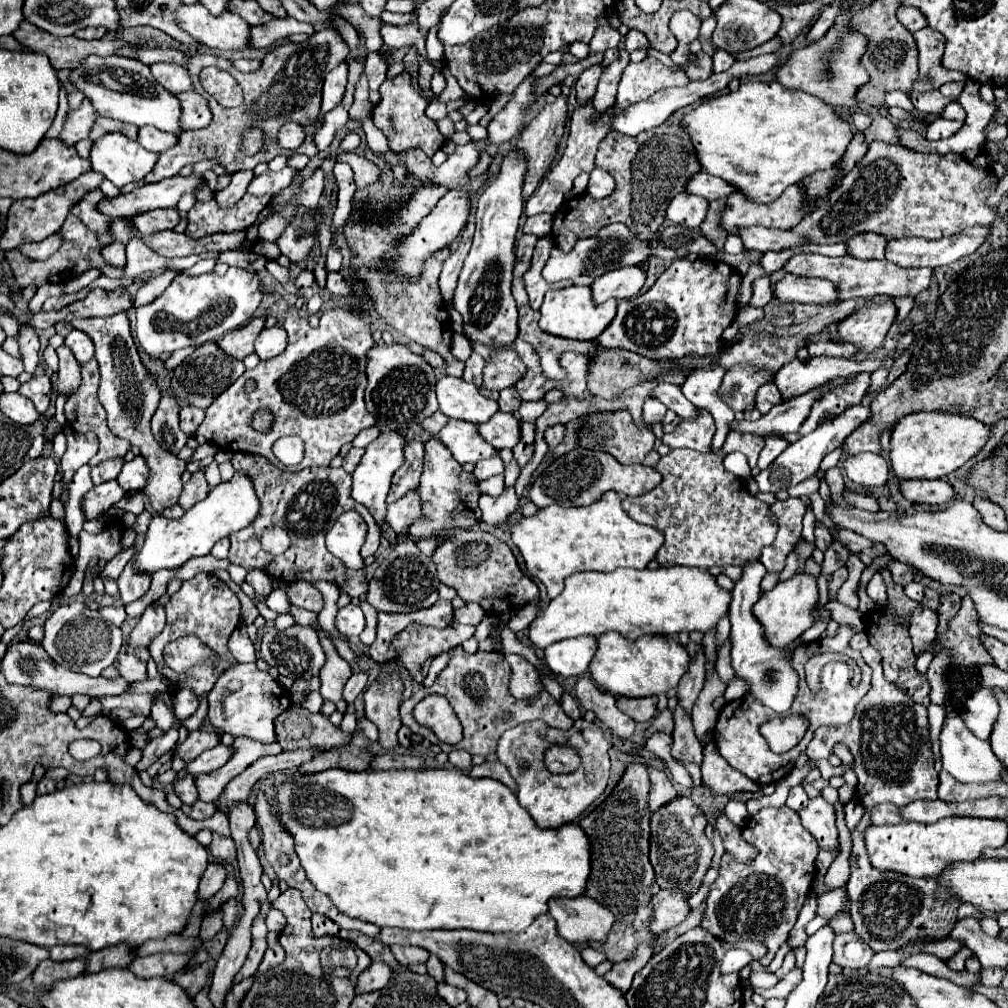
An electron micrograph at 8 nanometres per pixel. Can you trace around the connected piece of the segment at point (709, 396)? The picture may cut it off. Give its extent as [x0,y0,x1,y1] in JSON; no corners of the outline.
[681,365,734,451]

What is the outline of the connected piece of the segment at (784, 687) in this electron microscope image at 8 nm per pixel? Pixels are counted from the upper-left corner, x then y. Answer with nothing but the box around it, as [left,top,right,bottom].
[729,559,797,713]

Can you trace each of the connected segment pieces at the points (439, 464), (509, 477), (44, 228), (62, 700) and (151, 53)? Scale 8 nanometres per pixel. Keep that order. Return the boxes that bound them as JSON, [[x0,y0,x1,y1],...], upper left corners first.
[[409,437,481,537],[501,449,521,481],[1,171,103,251],[51,695,71,713],[117,47,189,65]]

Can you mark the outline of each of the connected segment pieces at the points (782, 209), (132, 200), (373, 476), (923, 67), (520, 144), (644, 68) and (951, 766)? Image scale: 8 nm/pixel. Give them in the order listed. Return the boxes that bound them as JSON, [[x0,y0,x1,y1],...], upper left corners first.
[[721,185,807,235],[97,175,203,217],[353,433,405,531],[913,27,967,91],[516,93,567,199],[615,57,689,109],[939,717,1005,783]]

